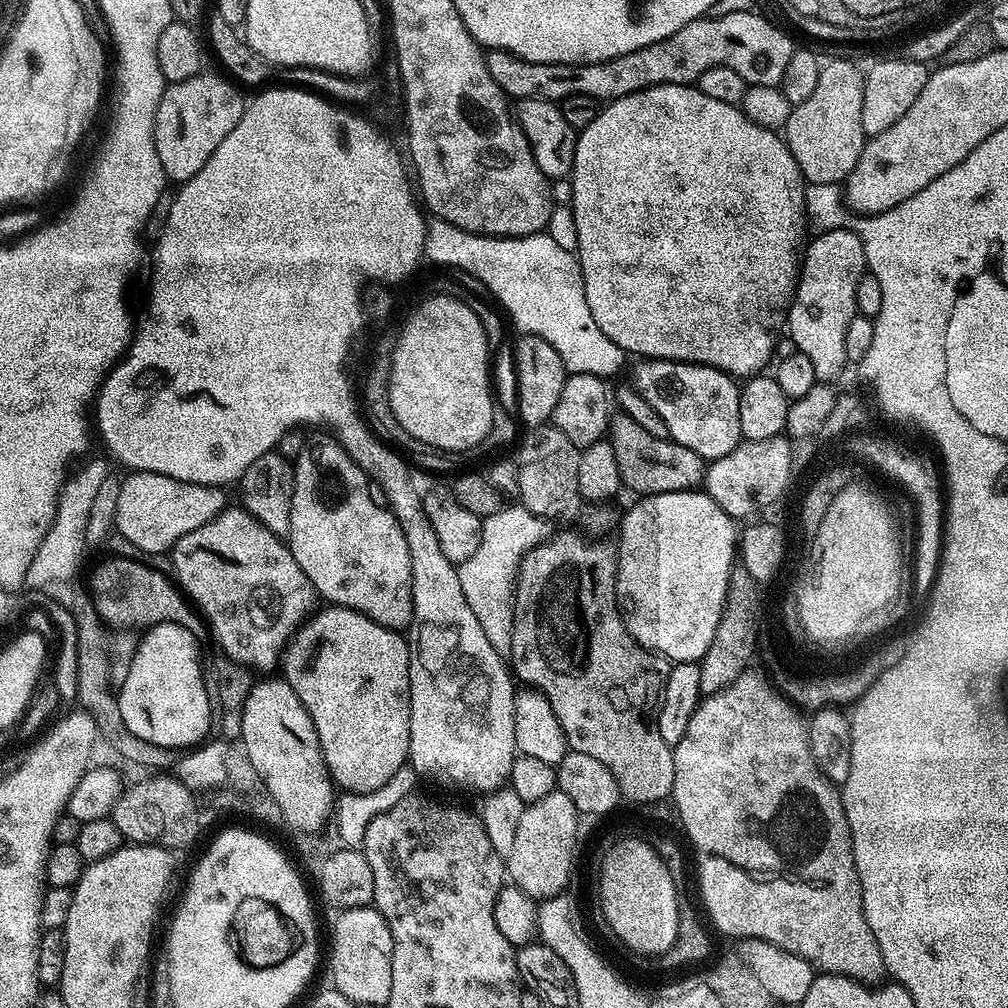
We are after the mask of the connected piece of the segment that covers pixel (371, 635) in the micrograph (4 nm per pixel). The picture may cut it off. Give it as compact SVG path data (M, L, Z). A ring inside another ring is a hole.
M324 606L324 609L322 609L320 613L318 612L319 611L311 618L305 620L304 623L296 629L295 634L292 635L292 639L288 641L282 657L282 669L284 668L282 679L291 686L294 690L294 694L298 694L302 706L308 711L310 718L314 722L314 730L318 734L320 749L324 755L328 772L332 775L333 785L335 785L337 789L344 788L340 790L348 794L353 792L377 792L378 790L382 790L384 783L390 782L390 778L394 778L394 774L398 774L400 768L405 767L405 765L409 763L410 654L408 653L408 642L397 629L382 626L378 622L366 618L362 613L355 612L349 608Z

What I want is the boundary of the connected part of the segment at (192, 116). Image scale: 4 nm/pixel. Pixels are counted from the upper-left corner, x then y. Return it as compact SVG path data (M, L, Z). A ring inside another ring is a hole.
M201 71L199 76L177 84L168 84L158 102L154 146L158 150L158 162L162 162L162 170L169 181L183 182L194 178L194 174L206 166L210 154L218 150L222 138L238 126L244 113L246 96L239 92L241 89L231 79L208 71Z

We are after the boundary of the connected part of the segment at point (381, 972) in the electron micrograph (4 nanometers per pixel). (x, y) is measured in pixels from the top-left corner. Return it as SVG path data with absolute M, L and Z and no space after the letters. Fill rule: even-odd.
M374 906L346 908L332 924L332 980L335 991L362 1006L387 1005L392 985L390 926Z

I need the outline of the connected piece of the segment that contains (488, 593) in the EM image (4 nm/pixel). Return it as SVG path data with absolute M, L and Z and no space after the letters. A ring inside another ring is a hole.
M505 506L494 514L483 517L484 529L478 550L466 558L466 562L458 565L462 594L466 594L466 602L470 610L474 610L474 618L478 618L483 633L486 634L490 646L502 657L512 655L512 631L514 630L514 614L512 601L516 586L516 573L524 556L532 549L543 544L550 535L549 521L531 513L523 506Z

